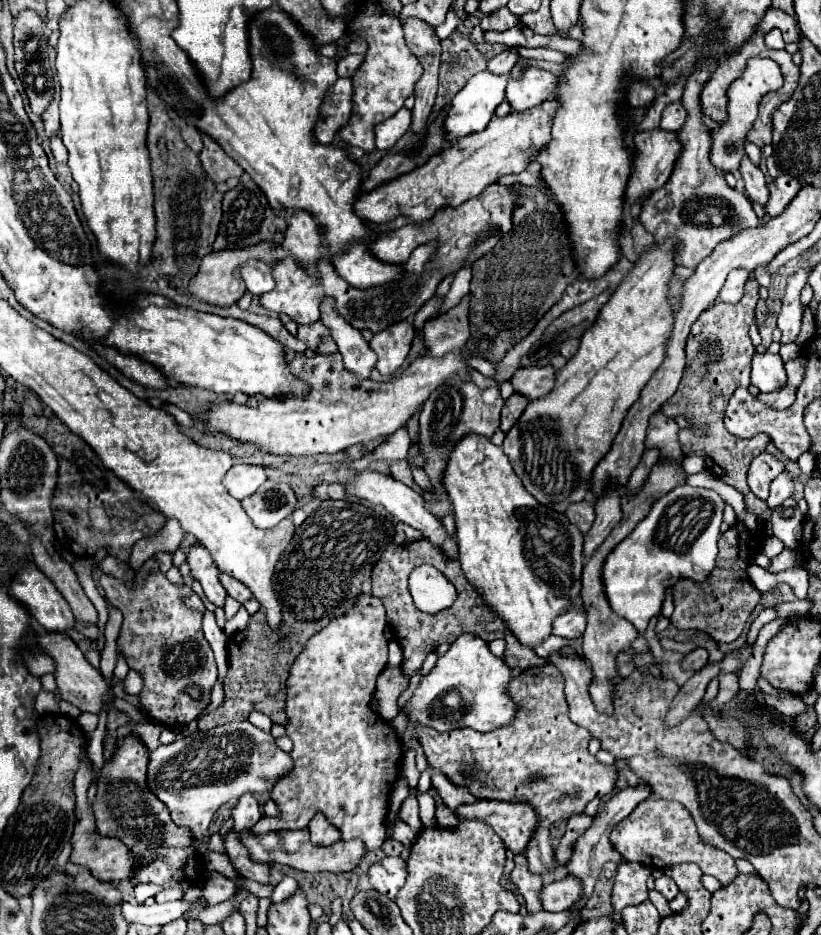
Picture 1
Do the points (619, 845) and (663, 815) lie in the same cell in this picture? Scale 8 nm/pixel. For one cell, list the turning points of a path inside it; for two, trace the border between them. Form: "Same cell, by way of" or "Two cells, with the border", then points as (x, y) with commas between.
Same cell, by way of (641, 821)

